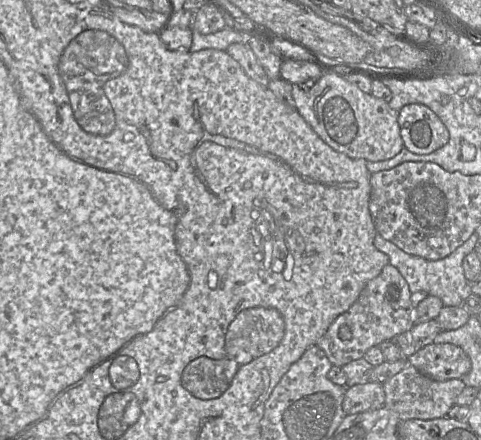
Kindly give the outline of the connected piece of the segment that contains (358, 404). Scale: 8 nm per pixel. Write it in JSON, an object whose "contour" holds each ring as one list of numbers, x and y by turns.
{"contour":[[369,381,346,388,343,410,346,415,376,410,385,406,384,384]]}

